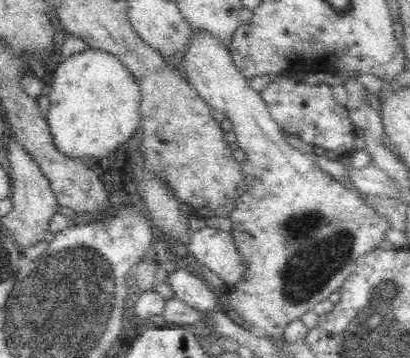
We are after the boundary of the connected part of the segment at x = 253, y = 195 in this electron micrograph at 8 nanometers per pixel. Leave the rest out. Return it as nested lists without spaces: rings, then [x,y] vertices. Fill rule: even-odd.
[[[191,30],[182,55],[182,71],[186,74],[189,82],[191,82],[191,85],[197,90],[197,93],[203,100],[205,100],[214,111],[226,115],[226,119],[231,123],[231,127],[233,127],[233,132],[237,135],[236,144],[239,146],[238,149],[243,150],[246,156],[245,161],[241,163],[242,175],[244,179],[246,179],[246,191],[236,200],[238,207],[229,216],[229,220],[231,220],[231,224],[233,224],[230,233],[231,236],[233,236],[233,240],[235,240],[235,246],[237,246],[237,249],[239,249],[239,252],[243,254],[243,258],[246,260],[246,271],[244,281],[231,287],[232,300],[230,301],[231,306],[228,309],[236,311],[247,323],[251,323],[254,327],[254,331],[267,336],[268,339],[278,340],[279,338],[283,338],[285,327],[287,327],[291,321],[302,319],[303,313],[313,310],[317,303],[329,299],[331,293],[338,291],[339,287],[341,287],[345,281],[348,281],[348,278],[355,272],[358,259],[365,257],[369,251],[377,249],[377,247],[386,240],[383,236],[385,235],[385,231],[392,226],[387,220],[387,217],[379,215],[379,213],[363,199],[363,195],[355,187],[344,187],[343,184],[323,172],[323,170],[315,164],[316,152],[309,154],[301,153],[296,150],[295,147],[289,145],[287,135],[277,126],[277,123],[271,119],[265,100],[263,100],[259,92],[251,87],[248,79],[237,69],[233,58],[231,58],[229,48],[225,46],[219,38],[205,30],[201,30],[200,32],[199,30]]]

